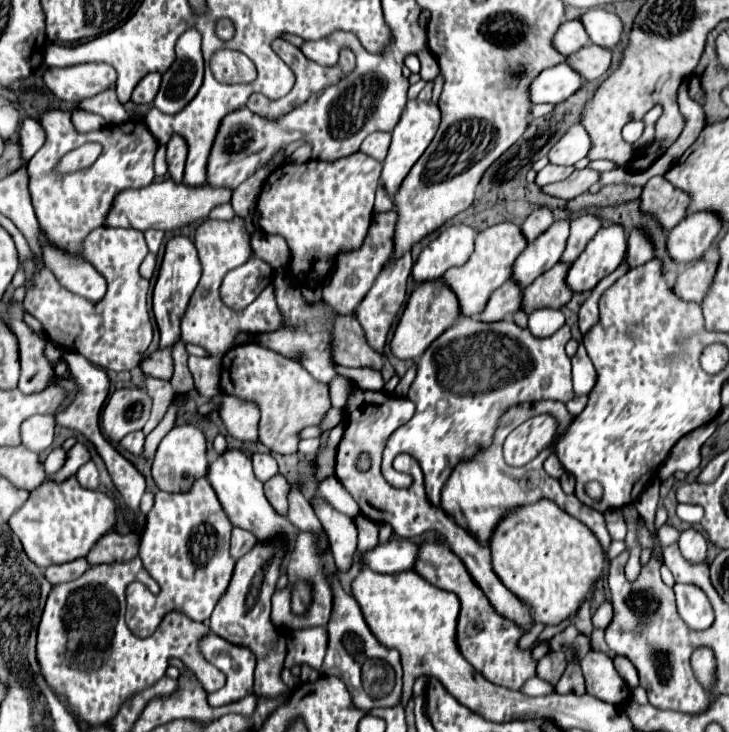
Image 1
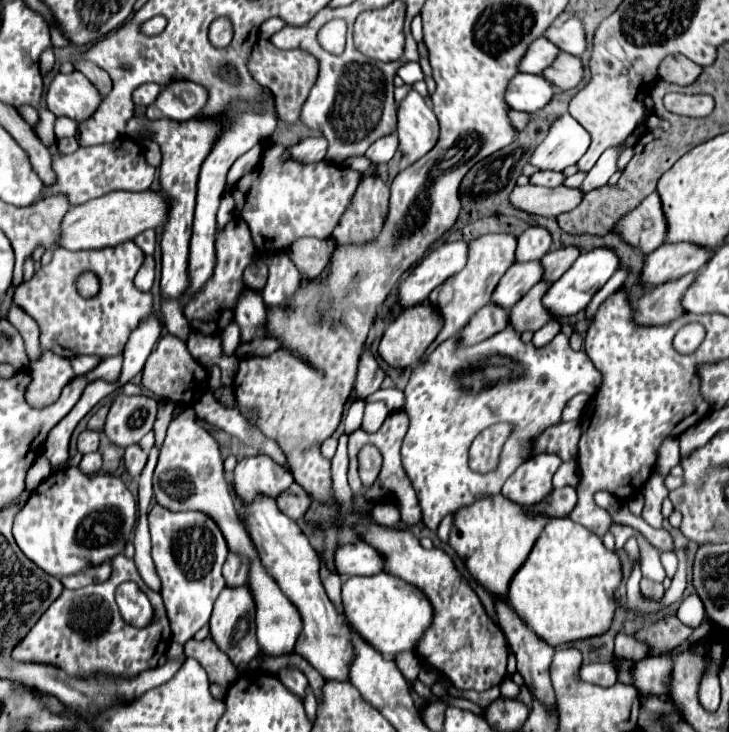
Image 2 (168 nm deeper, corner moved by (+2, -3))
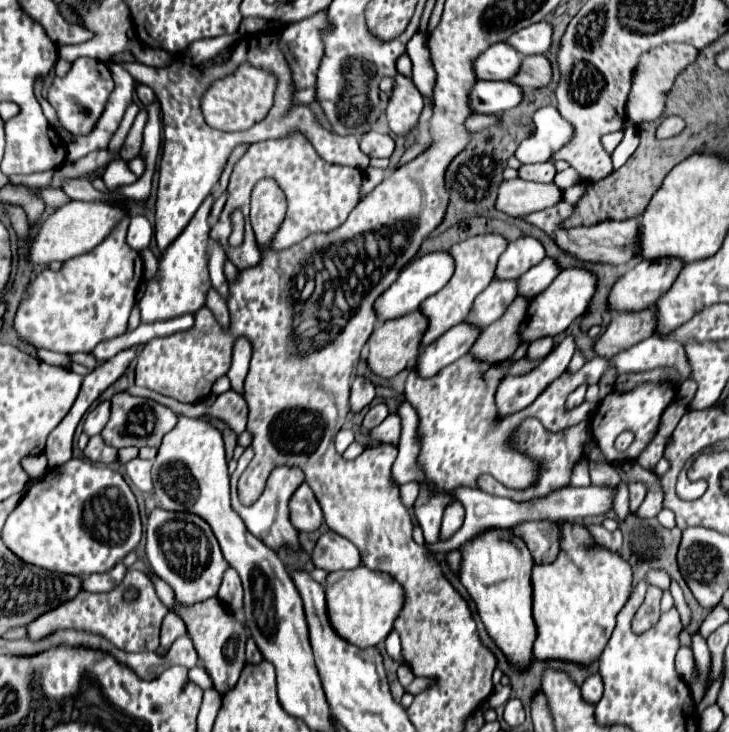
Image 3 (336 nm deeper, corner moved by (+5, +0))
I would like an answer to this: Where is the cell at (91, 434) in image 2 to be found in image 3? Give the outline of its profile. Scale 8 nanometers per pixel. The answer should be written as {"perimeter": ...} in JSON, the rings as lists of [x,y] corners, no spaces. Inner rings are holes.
{"perimeter":[[[101,402],[97,408],[93,408],[89,414],[87,414],[87,418],[85,418],[85,424],[83,424],[83,432],[91,438],[91,436],[97,436],[103,428],[105,428],[105,424],[107,424],[107,420],[109,420],[109,402]]]}

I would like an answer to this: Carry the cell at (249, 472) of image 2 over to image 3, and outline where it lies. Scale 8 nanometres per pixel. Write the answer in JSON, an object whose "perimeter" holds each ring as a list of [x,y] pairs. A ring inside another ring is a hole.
{"perimeter":[[[245,448],[243,456],[241,456],[239,462],[237,462],[237,470],[235,470],[233,476],[231,476],[231,506],[233,506],[233,510],[243,518],[247,530],[249,530],[255,538],[259,538],[261,542],[265,542],[269,548],[277,550],[277,548],[283,546],[283,544],[289,544],[289,546],[297,548],[297,530],[295,530],[293,524],[289,522],[287,502],[289,502],[289,496],[291,496],[291,494],[299,488],[299,484],[303,482],[303,472],[301,472],[299,468],[289,468],[289,466],[277,466],[277,468],[273,468],[271,474],[269,474],[269,478],[267,478],[267,486],[265,486],[263,494],[259,496],[259,500],[257,500],[255,504],[251,504],[251,506],[243,506],[243,504],[239,502],[239,498],[237,498],[237,480],[239,480],[239,476],[241,476],[241,472],[247,468],[247,464],[251,462],[251,458],[253,458],[251,448]]]}

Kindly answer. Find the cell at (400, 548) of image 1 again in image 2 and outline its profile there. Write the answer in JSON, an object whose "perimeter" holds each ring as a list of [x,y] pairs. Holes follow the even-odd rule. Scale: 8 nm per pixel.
{"perimeter":[[[354,541],[336,549],[334,565],[338,575],[376,575],[382,573],[384,559],[370,545]]]}

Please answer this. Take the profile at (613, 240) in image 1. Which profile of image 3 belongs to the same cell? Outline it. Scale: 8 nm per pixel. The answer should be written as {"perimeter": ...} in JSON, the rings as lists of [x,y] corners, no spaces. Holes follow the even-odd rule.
{"perimeter":[[[571,266],[571,268],[561,270],[561,274],[553,280],[553,284],[531,300],[531,308],[527,312],[527,322],[521,326],[521,338],[525,342],[531,342],[541,336],[557,336],[563,330],[567,330],[569,324],[587,310],[587,306],[595,294],[595,288],[597,288],[595,272],[581,268],[581,266]]]}

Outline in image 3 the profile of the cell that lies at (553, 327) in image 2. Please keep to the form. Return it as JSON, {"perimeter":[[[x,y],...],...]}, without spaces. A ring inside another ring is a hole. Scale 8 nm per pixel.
{"perimeter":[[[543,336],[543,338],[537,338],[529,344],[529,350],[527,350],[527,356],[533,356],[533,358],[543,358],[551,352],[553,348],[553,338],[551,336]]]}

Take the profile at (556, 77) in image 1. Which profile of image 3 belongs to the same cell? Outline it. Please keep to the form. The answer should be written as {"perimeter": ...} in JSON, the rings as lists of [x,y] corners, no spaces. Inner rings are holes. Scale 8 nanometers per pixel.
{"perimeter":[[[479,80],[473,88],[473,108],[479,114],[501,114],[521,104],[525,92],[513,80]]]}

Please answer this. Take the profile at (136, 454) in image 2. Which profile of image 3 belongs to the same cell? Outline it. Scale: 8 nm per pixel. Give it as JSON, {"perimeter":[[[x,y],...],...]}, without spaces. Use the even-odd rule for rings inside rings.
{"perimeter":[[[133,458],[125,464],[125,472],[131,478],[131,482],[141,490],[141,492],[149,492],[153,488],[151,484],[151,460],[143,460],[143,458]]]}

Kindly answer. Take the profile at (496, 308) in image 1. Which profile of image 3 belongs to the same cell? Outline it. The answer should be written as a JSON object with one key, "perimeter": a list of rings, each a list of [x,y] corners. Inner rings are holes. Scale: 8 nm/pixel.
{"perimeter":[[[457,324],[457,328],[451,328],[437,340],[437,344],[431,344],[425,348],[425,352],[417,360],[417,372],[419,376],[433,376],[441,368],[453,364],[461,356],[465,356],[471,346],[477,342],[477,336],[481,334],[481,328],[475,324]]]}

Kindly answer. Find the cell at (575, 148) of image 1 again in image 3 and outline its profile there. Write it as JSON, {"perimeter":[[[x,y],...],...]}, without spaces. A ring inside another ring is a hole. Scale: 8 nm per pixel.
{"perimeter":[[[555,106],[539,108],[533,114],[533,122],[533,134],[523,140],[515,152],[517,160],[523,164],[551,160],[553,154],[559,152],[565,144],[569,144],[575,136],[573,124],[569,124]]]}

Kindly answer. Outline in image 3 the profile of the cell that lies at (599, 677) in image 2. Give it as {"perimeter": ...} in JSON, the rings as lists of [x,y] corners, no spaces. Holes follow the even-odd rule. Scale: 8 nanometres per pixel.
{"perimeter":[[[599,672],[587,676],[587,680],[581,686],[581,694],[585,696],[587,702],[597,702],[603,696],[603,680]]]}

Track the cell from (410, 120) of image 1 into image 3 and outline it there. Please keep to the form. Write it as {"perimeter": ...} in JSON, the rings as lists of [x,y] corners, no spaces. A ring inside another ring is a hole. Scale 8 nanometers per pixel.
{"perimeter":[[[401,74],[395,76],[393,94],[385,110],[391,130],[395,134],[409,134],[417,126],[421,110],[423,110],[423,98],[421,92],[415,88],[413,80]]]}

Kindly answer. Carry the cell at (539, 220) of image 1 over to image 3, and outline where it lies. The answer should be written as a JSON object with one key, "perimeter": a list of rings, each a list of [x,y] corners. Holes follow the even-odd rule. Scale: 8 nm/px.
{"perimeter":[[[521,236],[509,244],[509,248],[501,254],[495,278],[519,278],[531,266],[539,264],[545,258],[545,248],[539,240],[531,236]]]}

